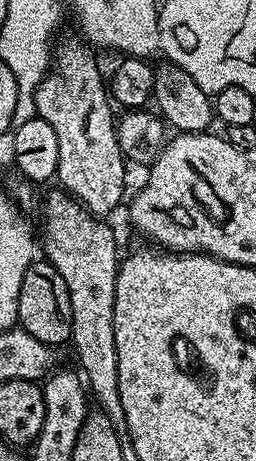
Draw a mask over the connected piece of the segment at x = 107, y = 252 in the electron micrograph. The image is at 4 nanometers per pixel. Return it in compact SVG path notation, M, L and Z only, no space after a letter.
M55 190L44 200L44 240L42 236L42 252L49 264L62 274L62 282L66 282L66 290L70 294L70 310L72 311L71 347L76 347L76 360L80 363L79 371L86 381L87 391L91 399L104 413L118 433L127 433L126 413L122 410L122 394L118 394L118 350L114 346L114 294L116 293L116 274L118 271L118 255L116 256L116 236L112 233L109 221L97 218L87 212L78 201L72 199L67 192Z

